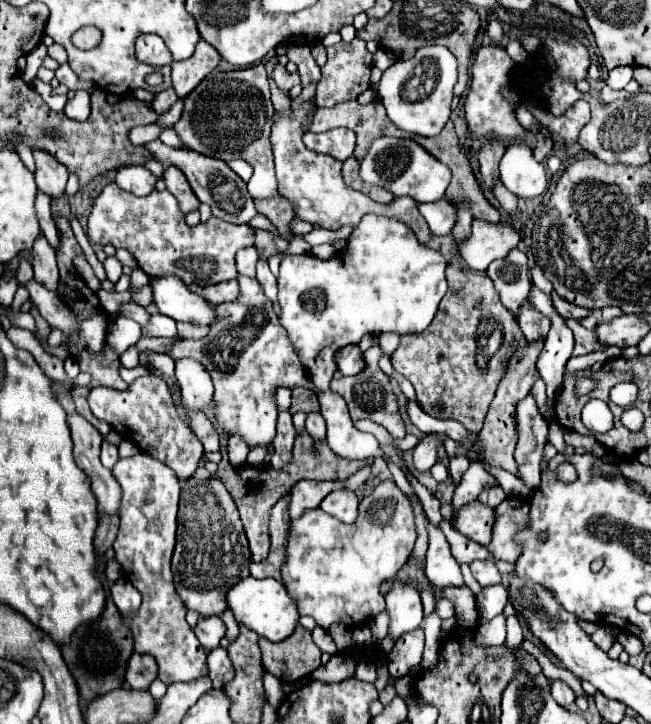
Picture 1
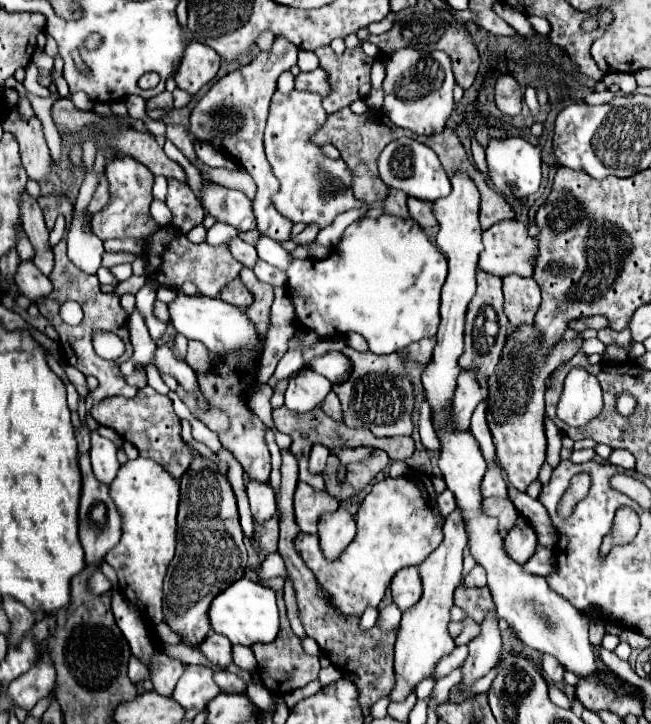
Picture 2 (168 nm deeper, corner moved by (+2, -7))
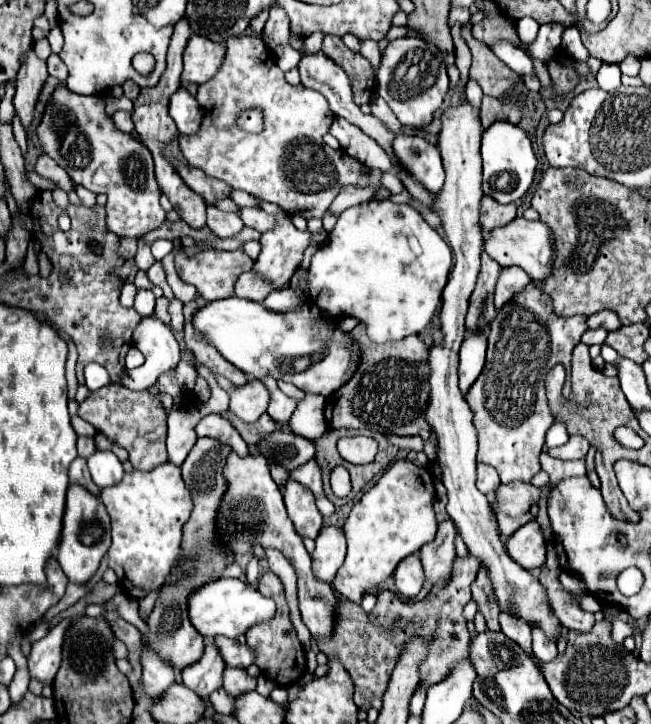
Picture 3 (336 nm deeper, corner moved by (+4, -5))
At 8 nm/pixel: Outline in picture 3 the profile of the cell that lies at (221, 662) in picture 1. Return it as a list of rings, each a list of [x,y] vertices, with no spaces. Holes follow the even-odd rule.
[[[226,668],[224,688],[232,696],[242,696],[246,692],[256,690],[256,678],[248,676],[248,672],[244,668]]]

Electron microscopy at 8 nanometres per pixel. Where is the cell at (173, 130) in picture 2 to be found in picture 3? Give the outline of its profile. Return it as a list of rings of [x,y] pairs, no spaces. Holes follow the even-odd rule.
[[[234,190],[232,192],[232,196],[230,196],[240,208],[246,208],[246,206],[256,206],[256,208],[260,208],[260,202],[258,202],[258,198],[254,198],[252,194],[248,194],[248,192],[242,192],[242,190]]]

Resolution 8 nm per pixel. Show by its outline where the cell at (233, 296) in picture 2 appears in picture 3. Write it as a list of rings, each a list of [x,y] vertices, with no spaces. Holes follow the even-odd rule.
[[[244,272],[236,282],[238,298],[262,302],[270,292],[274,292],[274,286],[270,286],[270,282],[266,282],[266,278],[258,278],[258,274],[254,274],[254,272]]]

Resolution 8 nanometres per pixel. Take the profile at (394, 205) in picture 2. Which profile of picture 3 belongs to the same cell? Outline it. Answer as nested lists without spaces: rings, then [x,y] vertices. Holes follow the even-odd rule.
[[[234,36],[226,40],[226,48],[228,52],[222,70],[206,84],[200,84],[196,94],[196,100],[200,102],[206,116],[210,116],[214,128],[200,128],[194,136],[180,136],[180,150],[188,160],[188,166],[200,168],[208,176],[224,180],[236,190],[246,190],[264,202],[274,202],[282,206],[290,216],[298,214],[302,218],[322,218],[332,200],[338,196],[340,188],[346,184],[380,188],[380,170],[368,168],[356,158],[348,156],[344,150],[332,150],[324,144],[322,136],[330,130],[336,118],[326,98],[316,90],[288,84],[274,56],[270,56],[272,50],[264,44],[262,36]],[[248,108],[260,108],[264,114],[264,130],[260,134],[248,134],[236,126],[238,114]]]

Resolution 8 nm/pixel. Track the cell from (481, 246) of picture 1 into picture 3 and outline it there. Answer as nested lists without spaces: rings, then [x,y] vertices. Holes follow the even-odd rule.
[[[514,218],[510,224],[494,228],[490,232],[490,236],[486,238],[484,250],[488,252],[488,256],[492,260],[496,260],[502,268],[506,266],[520,266],[522,270],[526,270],[526,274],[534,280],[534,282],[544,282],[548,278],[548,274],[552,274],[552,262],[554,262],[554,234],[552,230],[536,220],[524,220],[524,218]]]

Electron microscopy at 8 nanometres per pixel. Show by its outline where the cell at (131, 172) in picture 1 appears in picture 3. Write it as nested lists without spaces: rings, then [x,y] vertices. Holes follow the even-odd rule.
[[[58,84],[44,108],[36,136],[44,154],[54,158],[74,180],[96,194],[106,194],[108,230],[120,238],[136,238],[166,222],[166,210],[160,206],[160,186],[154,178],[150,150],[132,134],[118,130],[112,116],[104,110],[100,96],[80,96]]]

